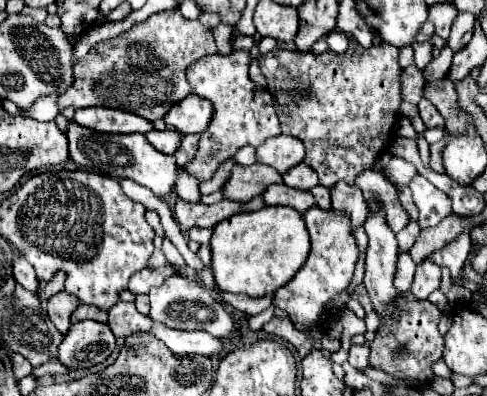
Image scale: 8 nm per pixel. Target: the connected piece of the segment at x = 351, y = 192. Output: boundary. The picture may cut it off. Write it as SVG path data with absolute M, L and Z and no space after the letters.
M336 183L332 189L332 209L340 209L342 213L350 215L352 231L364 225L364 219L368 215L368 203L362 195L362 189L350 187L346 183Z

